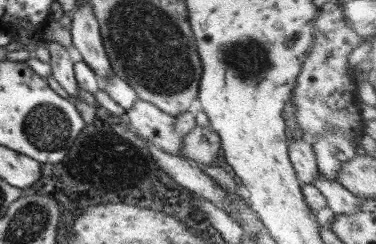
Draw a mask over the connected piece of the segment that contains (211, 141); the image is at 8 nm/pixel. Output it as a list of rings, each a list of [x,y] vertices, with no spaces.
[[[196,125],[184,137],[182,155],[184,155],[184,158],[196,161],[196,163],[210,165],[216,163],[220,147],[220,135],[212,129],[212,125]]]

